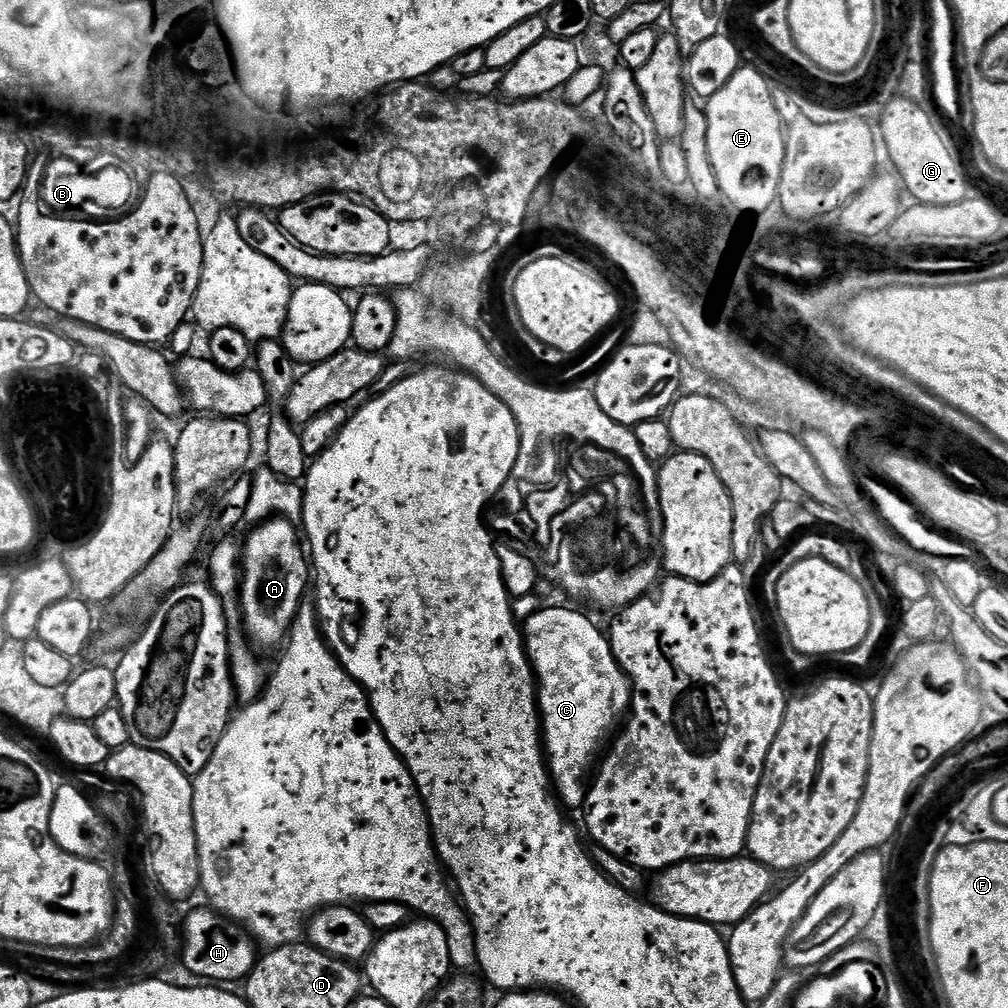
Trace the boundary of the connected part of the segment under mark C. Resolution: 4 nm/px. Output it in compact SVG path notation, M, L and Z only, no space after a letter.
M544 608L529 618L528 625L525 623L522 631L538 685L540 727L548 775L552 778L554 792L561 805L568 810L580 810L588 798L589 785L586 781L597 771L598 757L609 747L614 733L621 727L622 718L629 715L632 707L632 684L614 658L612 642L605 629L603 632L590 617L583 616L572 608Z

